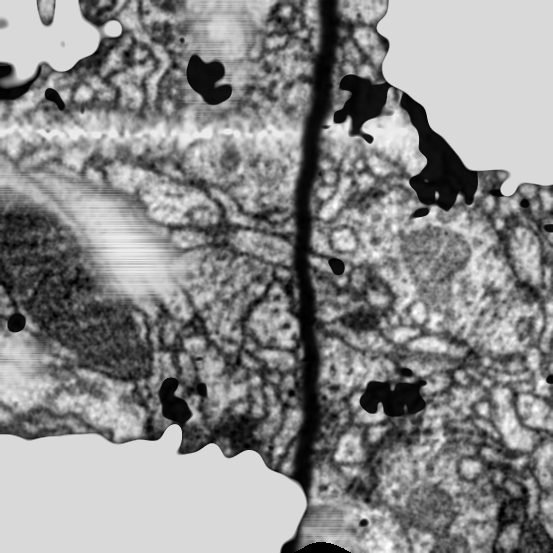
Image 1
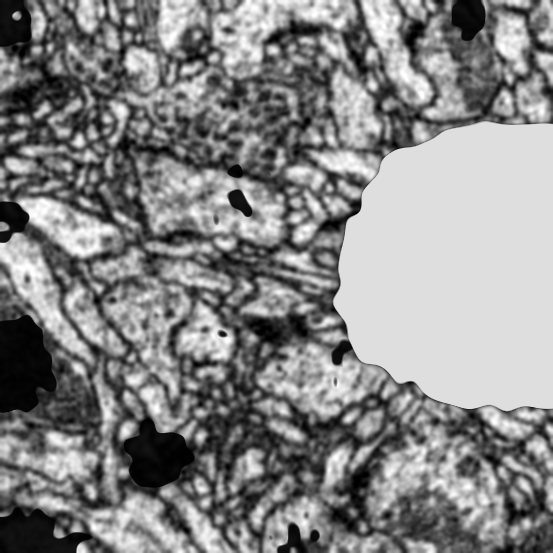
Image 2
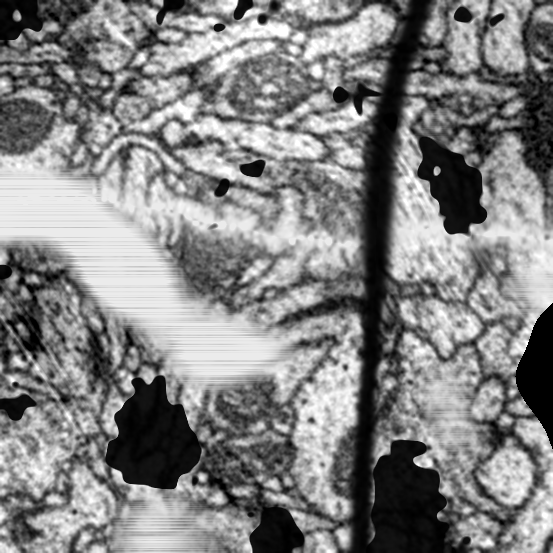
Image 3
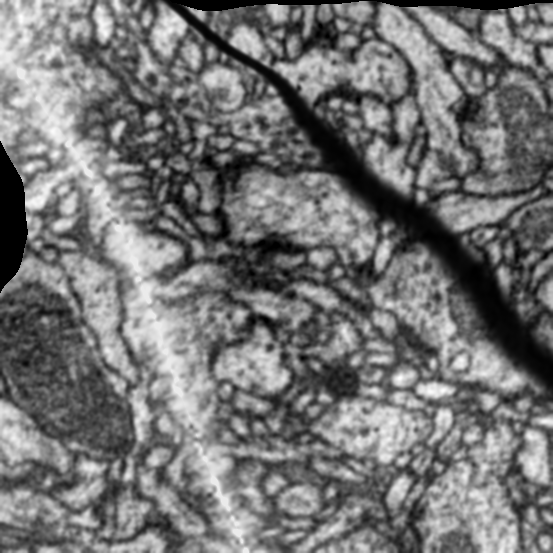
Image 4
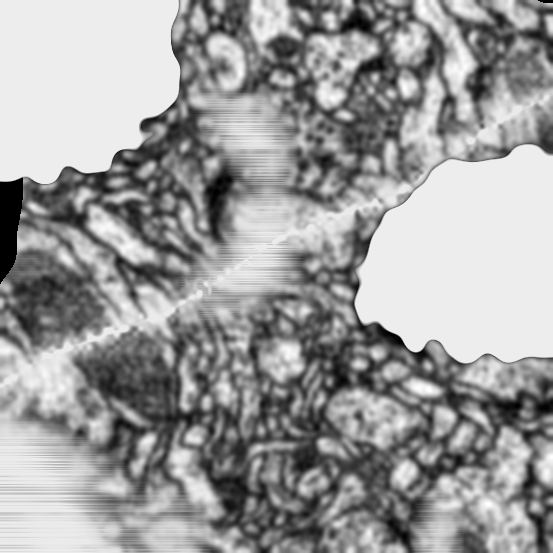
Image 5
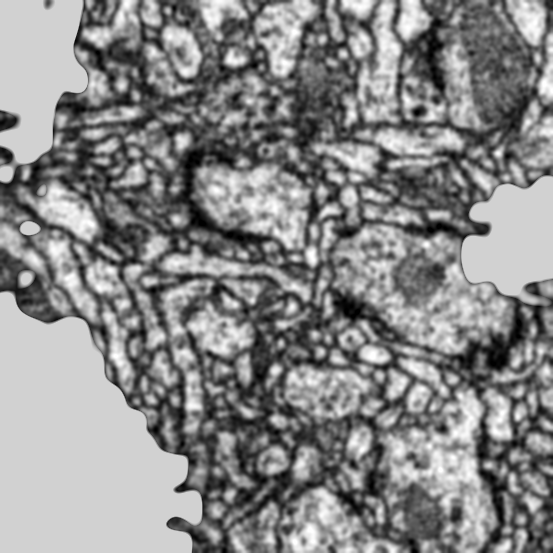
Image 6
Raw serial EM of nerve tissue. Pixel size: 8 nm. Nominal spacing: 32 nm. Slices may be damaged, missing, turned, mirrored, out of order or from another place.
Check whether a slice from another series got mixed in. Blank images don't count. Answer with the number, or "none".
3

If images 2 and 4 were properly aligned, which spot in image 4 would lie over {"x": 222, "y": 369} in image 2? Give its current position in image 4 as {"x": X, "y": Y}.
{"x": 268, "y": 407}

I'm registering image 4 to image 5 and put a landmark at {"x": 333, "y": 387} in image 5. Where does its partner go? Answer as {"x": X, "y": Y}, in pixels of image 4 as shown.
{"x": 333, "y": 402}

